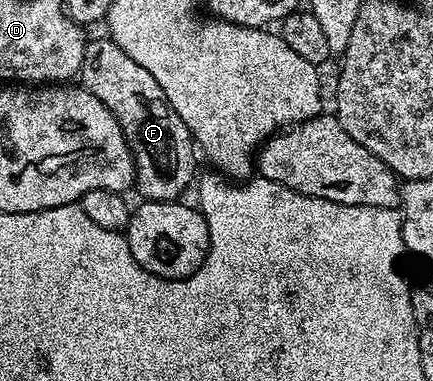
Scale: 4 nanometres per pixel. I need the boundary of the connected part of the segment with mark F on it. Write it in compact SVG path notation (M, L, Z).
M101 35L97 41L89 40L84 47L82 55L82 65L78 74L79 84L94 99L98 99L112 112L118 127L122 127L124 142L130 147L132 158L136 164L136 180L134 182L135 192L140 192L141 198L150 201L174 201L183 198L183 193L187 191L188 184L197 176L196 157L198 149L192 139L192 132L182 123L178 111L170 107L162 87L158 87L158 79L146 71L146 67L134 63L118 43L114 43L111 37Z

